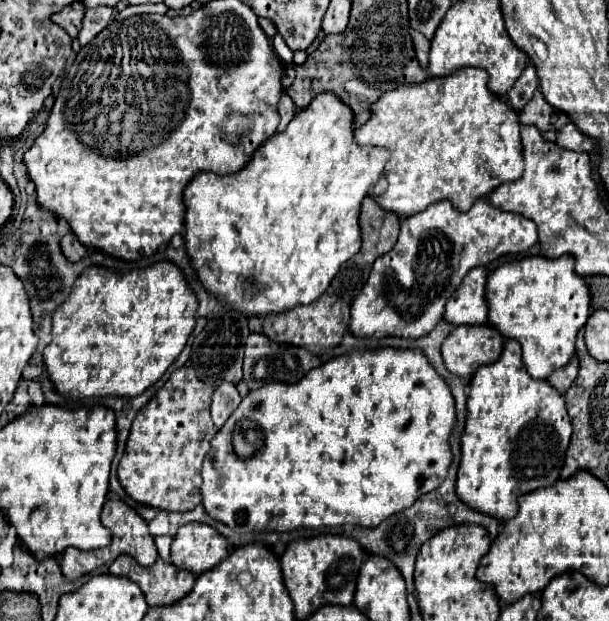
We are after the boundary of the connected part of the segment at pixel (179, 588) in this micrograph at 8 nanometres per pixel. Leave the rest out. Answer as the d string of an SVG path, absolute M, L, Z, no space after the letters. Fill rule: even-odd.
M118 555L110 565L112 575L124 575L140 585L148 605L168 605L192 591L196 575L174 563L158 559L154 565L138 565L130 555Z

